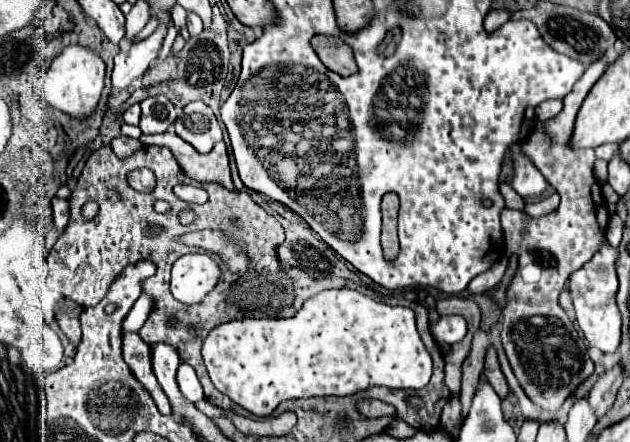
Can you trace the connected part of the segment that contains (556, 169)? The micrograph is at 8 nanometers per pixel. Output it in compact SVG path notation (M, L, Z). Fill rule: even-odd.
M604 59L584 71L574 89L564 97L562 113L546 123L538 123L528 141L522 143L524 155L562 197L560 207L538 219L526 217L514 209L502 211L506 251L518 253L520 257L518 273L508 287L510 301L502 311L502 345L524 393L544 411L558 411L578 385L594 373L588 349L578 337L566 311L558 305L558 295L566 287L570 275L582 269L582 265L596 253L610 219L600 185L592 171L596 159L594 149L576 149L570 145L578 109L602 73ZM522 229L528 229L528 235L522 235Z

